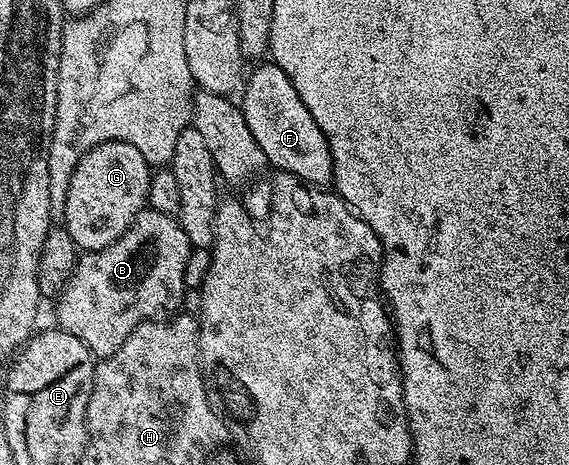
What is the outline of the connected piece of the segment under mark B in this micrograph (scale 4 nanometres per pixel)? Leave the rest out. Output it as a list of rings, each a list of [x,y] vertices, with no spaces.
[[[143,209],[138,212],[138,216],[134,218],[128,225],[128,229],[116,241],[112,241],[110,245],[99,251],[85,252],[77,260],[74,268],[71,269],[70,276],[66,284],[63,285],[61,291],[56,296],[56,304],[54,307],[54,315],[58,318],[57,326],[61,330],[72,333],[84,344],[90,351],[91,356],[105,357],[113,353],[116,349],[120,349],[120,345],[124,345],[124,341],[132,333],[132,329],[136,329],[136,325],[140,325],[146,319],[152,319],[161,316],[163,313],[169,312],[174,302],[184,294],[184,265],[190,256],[192,248],[188,237],[184,233],[184,229],[179,225],[177,218],[172,215],[165,215],[164,213],[156,213],[149,209]]]

